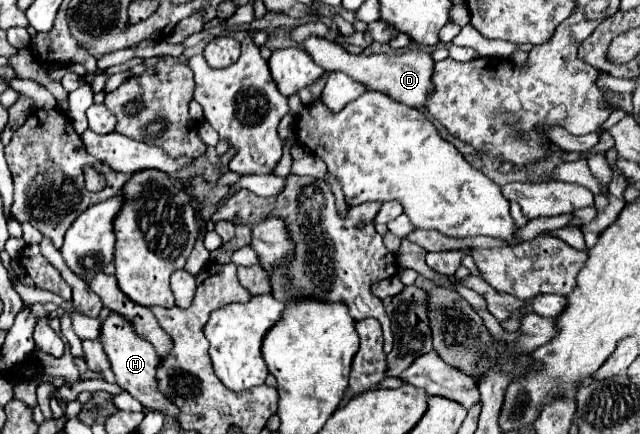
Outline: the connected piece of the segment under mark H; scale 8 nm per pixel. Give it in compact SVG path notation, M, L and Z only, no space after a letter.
M110 312L108 318L100 326L100 342L102 342L102 348L104 348L106 356L108 356L108 360L110 360L116 382L128 394L132 394L138 402L142 402L142 406L146 406L150 410L166 412L166 414L176 418L176 408L172 408L172 404L168 404L168 400L164 400L164 396L160 396L160 392L156 392L158 354L156 354L156 350L152 348L152 344L148 340L138 336L134 324L128 318L124 318L122 314Z

